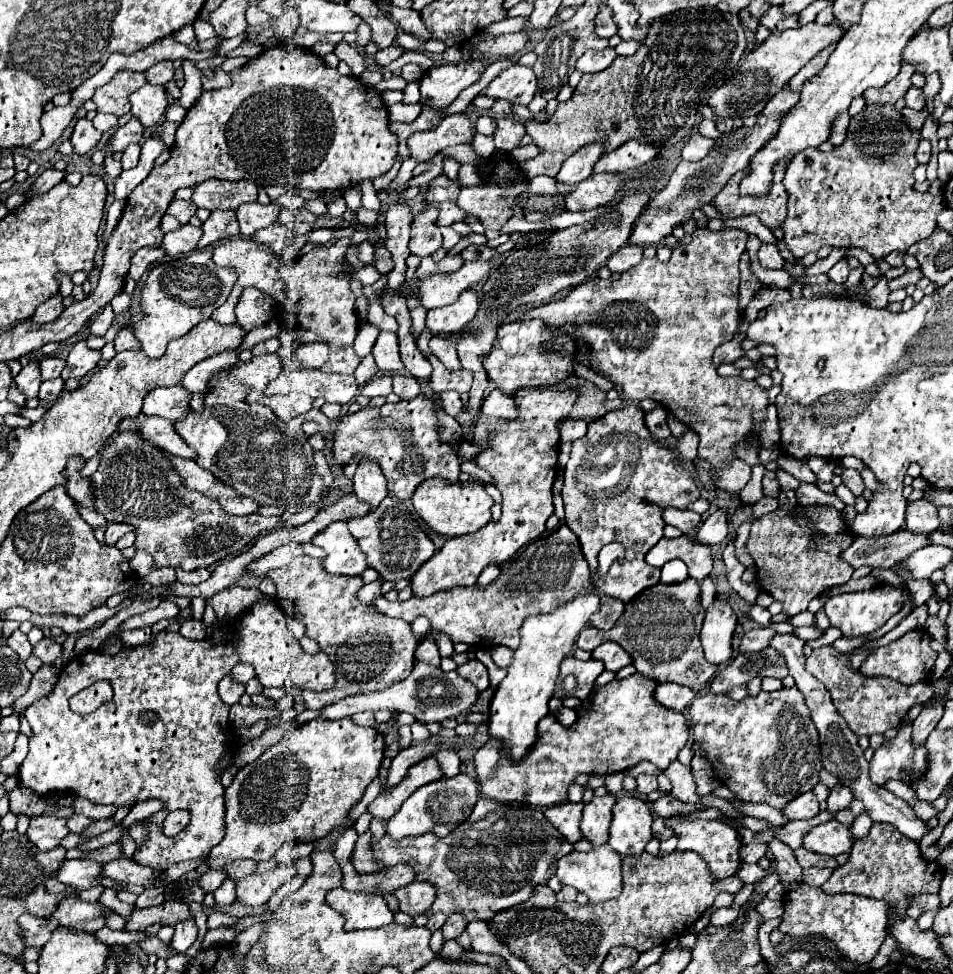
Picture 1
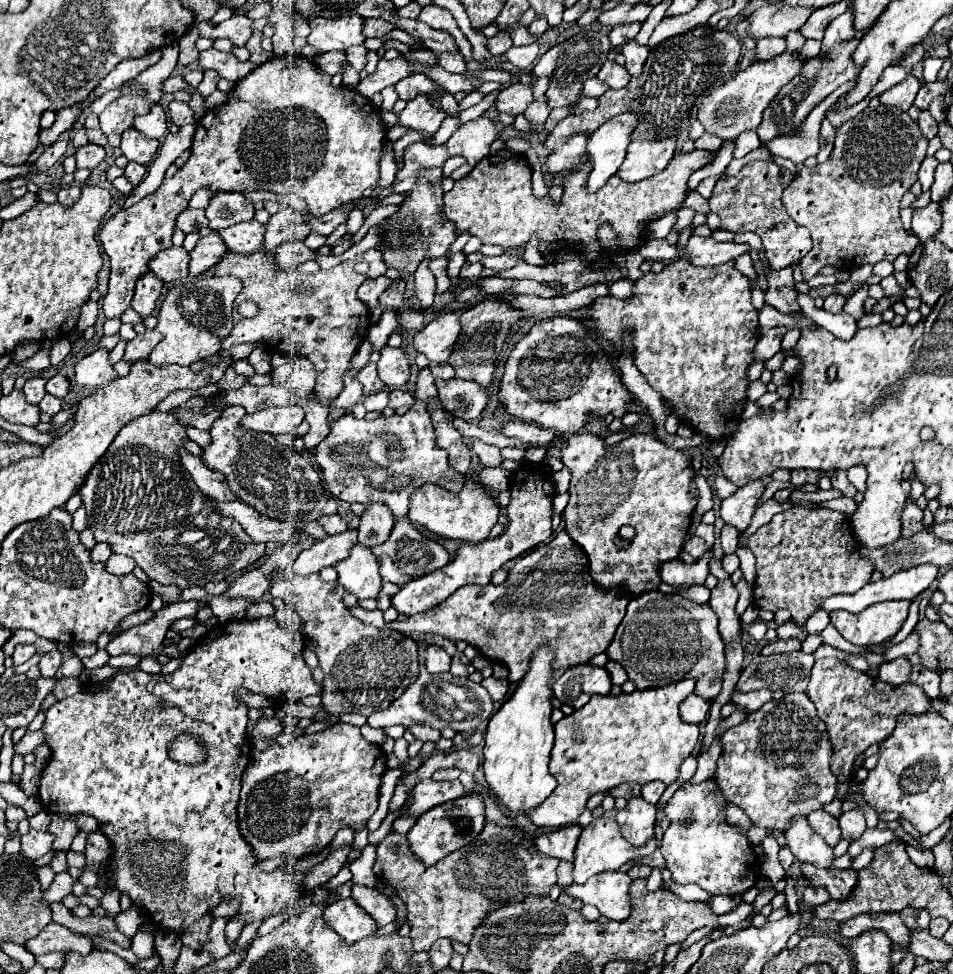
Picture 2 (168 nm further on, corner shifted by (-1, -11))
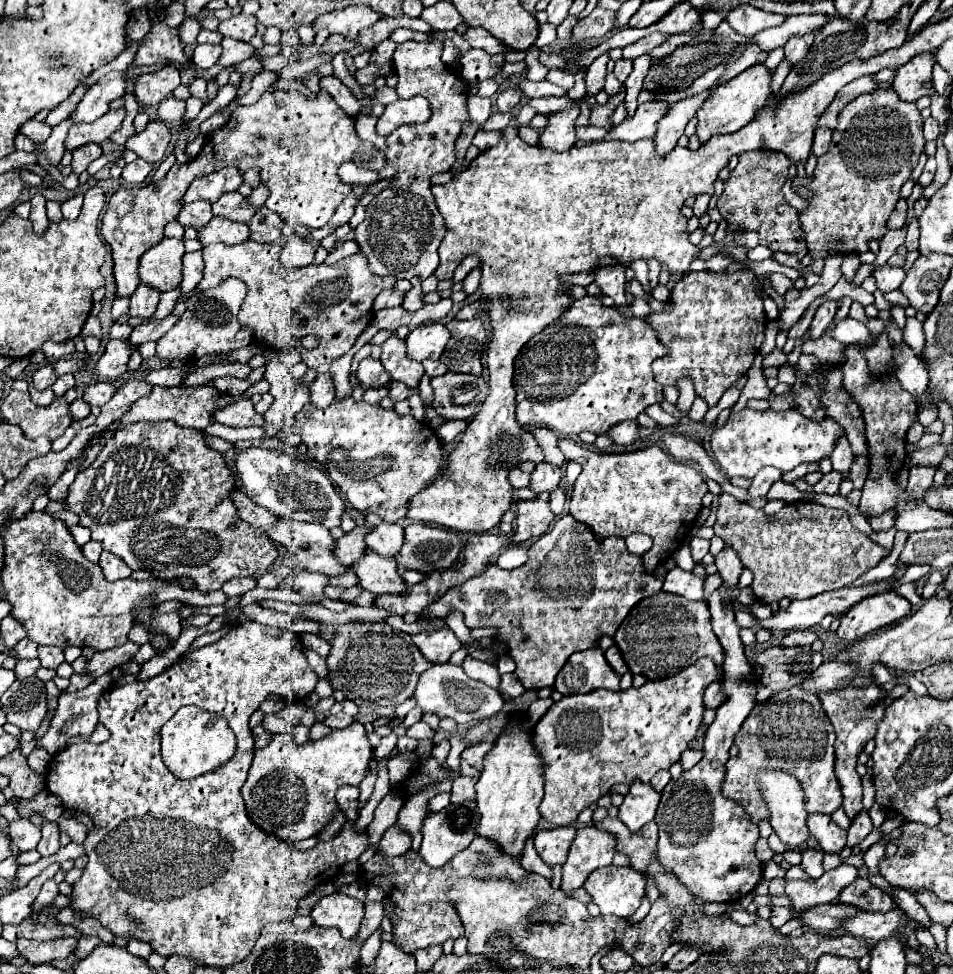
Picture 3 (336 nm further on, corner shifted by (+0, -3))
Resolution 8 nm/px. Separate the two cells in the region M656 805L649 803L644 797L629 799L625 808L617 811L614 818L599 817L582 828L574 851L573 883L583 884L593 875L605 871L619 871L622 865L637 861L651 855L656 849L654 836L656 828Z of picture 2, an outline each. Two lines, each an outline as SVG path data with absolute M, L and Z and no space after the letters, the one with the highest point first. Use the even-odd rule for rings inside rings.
M639 796L629 799L626 807L617 811L614 818L623 838L633 847L641 847L654 836L656 813L656 805Z
M599 817L582 828L582 833L579 836L577 845L574 851L573 860L573 883L583 884L593 875L604 873L605 871L619 871L622 865L631 861L637 861L651 855L655 851L657 845L656 836L653 836L650 841L641 847L633 847L631 843L623 838L620 827L615 822L615 818Z

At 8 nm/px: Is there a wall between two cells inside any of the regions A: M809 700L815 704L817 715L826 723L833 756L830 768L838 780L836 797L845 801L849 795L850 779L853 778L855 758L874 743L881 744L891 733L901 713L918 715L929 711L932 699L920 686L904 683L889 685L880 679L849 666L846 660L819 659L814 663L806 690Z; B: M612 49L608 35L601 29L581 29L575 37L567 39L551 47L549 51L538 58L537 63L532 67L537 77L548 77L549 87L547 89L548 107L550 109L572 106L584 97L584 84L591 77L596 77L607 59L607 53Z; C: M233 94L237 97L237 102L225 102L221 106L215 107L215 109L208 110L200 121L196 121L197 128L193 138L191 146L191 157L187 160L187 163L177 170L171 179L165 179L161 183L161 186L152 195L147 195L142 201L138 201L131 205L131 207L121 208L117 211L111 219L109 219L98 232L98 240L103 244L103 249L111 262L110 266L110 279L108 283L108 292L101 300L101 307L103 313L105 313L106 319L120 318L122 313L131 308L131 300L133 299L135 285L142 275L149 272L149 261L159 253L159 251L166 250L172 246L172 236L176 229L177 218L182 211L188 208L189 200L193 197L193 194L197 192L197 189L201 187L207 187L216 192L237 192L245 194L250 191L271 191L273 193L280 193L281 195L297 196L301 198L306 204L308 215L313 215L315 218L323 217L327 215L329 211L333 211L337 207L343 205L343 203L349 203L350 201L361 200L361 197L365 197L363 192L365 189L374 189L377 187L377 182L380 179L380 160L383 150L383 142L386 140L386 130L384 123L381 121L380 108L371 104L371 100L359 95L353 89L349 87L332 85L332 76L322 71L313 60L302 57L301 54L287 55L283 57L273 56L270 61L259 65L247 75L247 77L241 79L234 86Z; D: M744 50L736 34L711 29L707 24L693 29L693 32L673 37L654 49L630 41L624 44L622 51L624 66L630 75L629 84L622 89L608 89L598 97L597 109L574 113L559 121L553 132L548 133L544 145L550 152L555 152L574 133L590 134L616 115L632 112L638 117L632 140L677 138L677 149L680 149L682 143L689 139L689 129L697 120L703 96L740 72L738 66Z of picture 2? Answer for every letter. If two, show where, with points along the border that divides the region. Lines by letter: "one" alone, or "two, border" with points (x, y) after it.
A: one
B: one
C: one
D: two, border (650, 49), (644, 62), (642, 73), (630, 77)

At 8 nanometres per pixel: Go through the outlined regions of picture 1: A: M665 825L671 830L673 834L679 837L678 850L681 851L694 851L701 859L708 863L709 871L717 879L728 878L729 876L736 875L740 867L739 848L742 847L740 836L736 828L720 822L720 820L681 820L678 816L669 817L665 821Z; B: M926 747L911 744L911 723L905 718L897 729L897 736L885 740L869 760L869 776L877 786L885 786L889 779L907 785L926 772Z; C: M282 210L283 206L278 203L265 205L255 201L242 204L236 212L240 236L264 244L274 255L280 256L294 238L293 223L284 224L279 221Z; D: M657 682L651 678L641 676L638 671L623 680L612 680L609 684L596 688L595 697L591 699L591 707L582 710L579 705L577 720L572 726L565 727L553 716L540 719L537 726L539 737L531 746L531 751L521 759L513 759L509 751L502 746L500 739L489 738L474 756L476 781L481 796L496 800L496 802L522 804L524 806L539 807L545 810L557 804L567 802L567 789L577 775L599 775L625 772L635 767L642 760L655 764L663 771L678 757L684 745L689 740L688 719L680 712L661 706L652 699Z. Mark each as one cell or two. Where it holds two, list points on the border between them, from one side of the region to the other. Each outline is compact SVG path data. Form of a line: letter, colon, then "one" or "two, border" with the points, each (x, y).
A: one
B: one
C: two, border (278, 221), (274, 221), (247, 237)
D: one

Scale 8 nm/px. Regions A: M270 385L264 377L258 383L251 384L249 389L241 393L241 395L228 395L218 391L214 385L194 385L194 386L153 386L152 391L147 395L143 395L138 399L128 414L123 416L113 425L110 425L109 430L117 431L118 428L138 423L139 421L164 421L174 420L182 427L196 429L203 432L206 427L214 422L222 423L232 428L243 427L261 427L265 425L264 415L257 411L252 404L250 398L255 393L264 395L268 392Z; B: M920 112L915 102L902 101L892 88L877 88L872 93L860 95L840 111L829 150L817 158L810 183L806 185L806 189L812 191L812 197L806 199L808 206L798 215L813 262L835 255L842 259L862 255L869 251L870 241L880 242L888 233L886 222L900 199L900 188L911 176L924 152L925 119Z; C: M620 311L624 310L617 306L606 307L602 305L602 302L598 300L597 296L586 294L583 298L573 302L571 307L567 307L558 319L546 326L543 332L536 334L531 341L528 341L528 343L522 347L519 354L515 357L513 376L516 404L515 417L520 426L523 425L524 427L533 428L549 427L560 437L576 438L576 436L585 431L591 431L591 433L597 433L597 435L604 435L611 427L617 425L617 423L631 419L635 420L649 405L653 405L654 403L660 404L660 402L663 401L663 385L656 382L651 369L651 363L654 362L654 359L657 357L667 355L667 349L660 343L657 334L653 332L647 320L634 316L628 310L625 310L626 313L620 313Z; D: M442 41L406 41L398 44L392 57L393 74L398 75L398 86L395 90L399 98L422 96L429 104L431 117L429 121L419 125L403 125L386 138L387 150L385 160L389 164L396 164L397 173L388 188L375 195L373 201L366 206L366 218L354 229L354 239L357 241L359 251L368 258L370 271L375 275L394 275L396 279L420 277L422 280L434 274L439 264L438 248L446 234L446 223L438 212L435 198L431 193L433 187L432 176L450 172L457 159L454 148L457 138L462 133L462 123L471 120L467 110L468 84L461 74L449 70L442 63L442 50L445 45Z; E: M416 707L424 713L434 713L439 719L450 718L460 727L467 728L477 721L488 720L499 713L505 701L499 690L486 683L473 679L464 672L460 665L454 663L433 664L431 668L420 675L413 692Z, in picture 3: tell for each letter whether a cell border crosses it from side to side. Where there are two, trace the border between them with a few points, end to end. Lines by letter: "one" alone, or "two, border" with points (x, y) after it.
A: two, border (249, 399), (243, 397), (218, 408), (213, 415), (215, 421)
B: one
C: one
D: one
E: one

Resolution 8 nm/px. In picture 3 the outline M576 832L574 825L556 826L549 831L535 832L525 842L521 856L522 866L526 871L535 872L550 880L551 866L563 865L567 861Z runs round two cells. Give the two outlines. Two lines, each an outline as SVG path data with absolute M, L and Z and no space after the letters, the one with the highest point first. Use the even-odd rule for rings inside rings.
M574 825L556 826L549 831L535 832L533 840L539 857L548 866L563 865L567 861L576 832Z
M532 835L528 840L526 840L523 850L523 855L521 856L522 866L526 871L530 873L536 873L542 875L545 879L550 880L552 876L551 866L544 863L541 857L539 857L535 845L534 845L534 835Z

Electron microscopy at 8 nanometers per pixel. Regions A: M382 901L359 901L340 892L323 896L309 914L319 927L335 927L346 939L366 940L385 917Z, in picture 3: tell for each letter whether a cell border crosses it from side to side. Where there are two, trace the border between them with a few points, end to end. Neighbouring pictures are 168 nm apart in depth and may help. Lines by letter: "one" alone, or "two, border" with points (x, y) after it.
A: two, border (364, 902), (364, 914), (355, 937)

